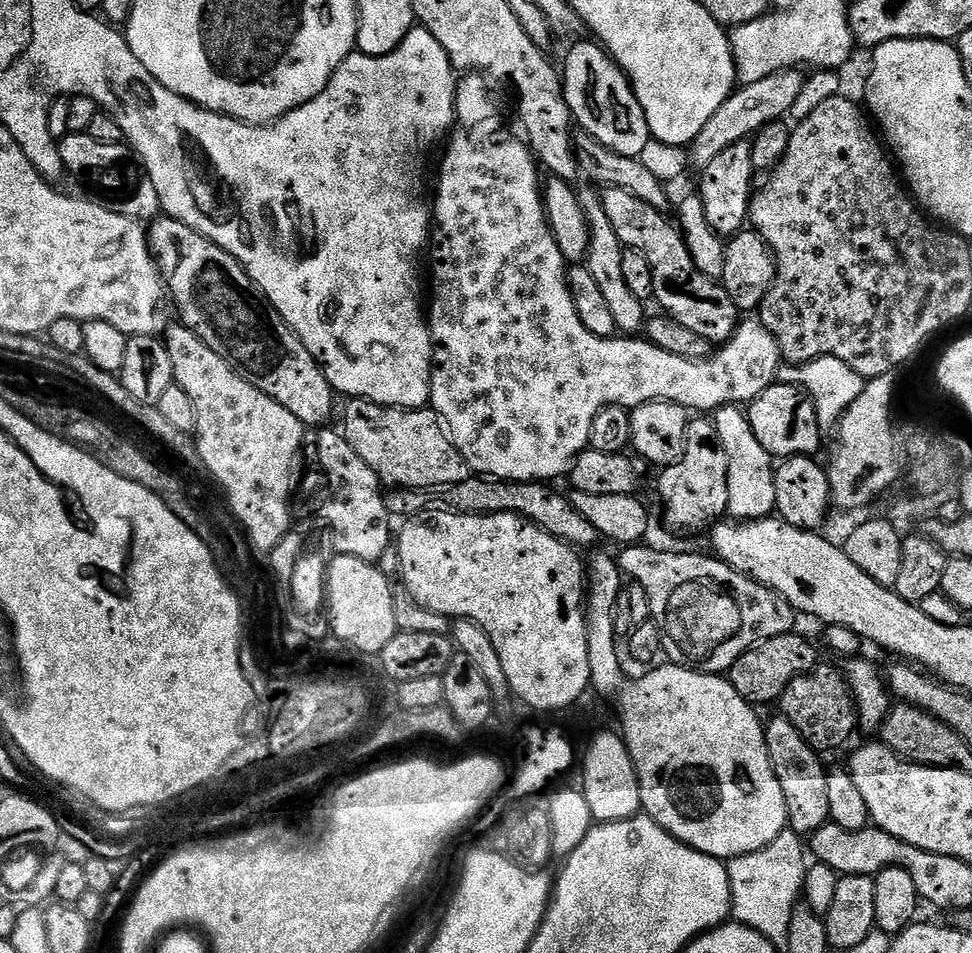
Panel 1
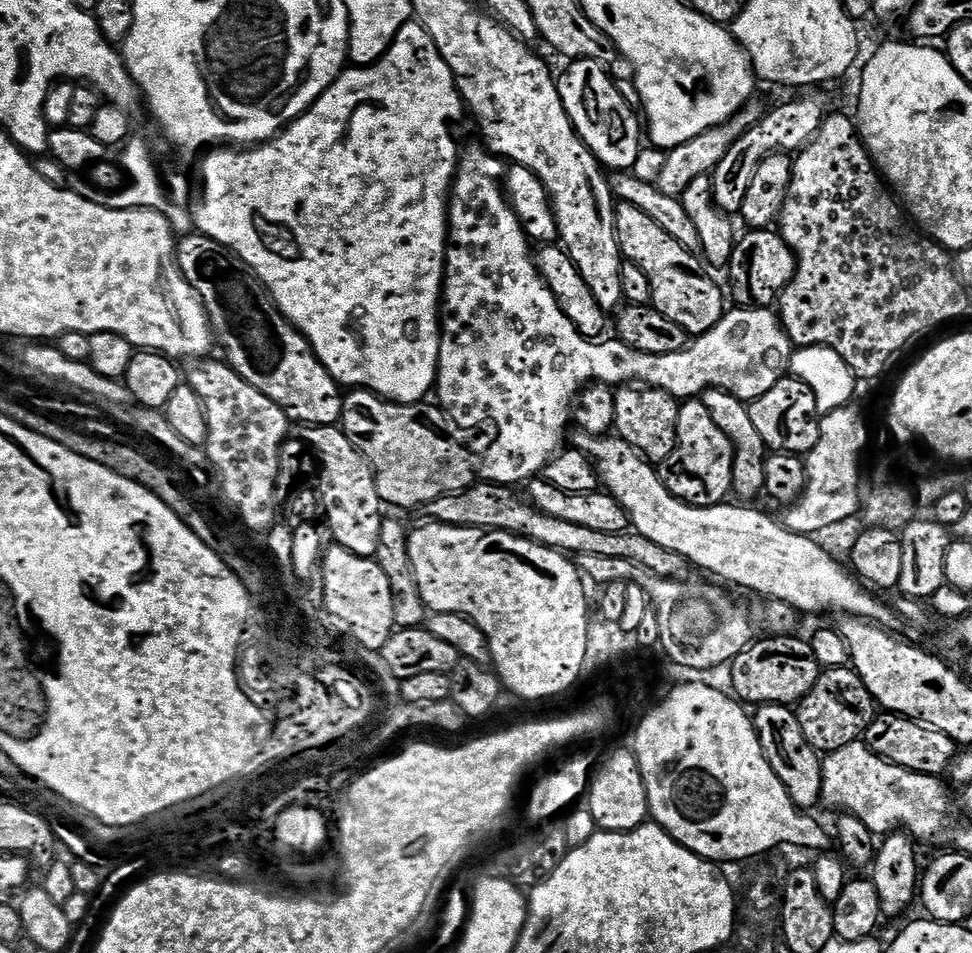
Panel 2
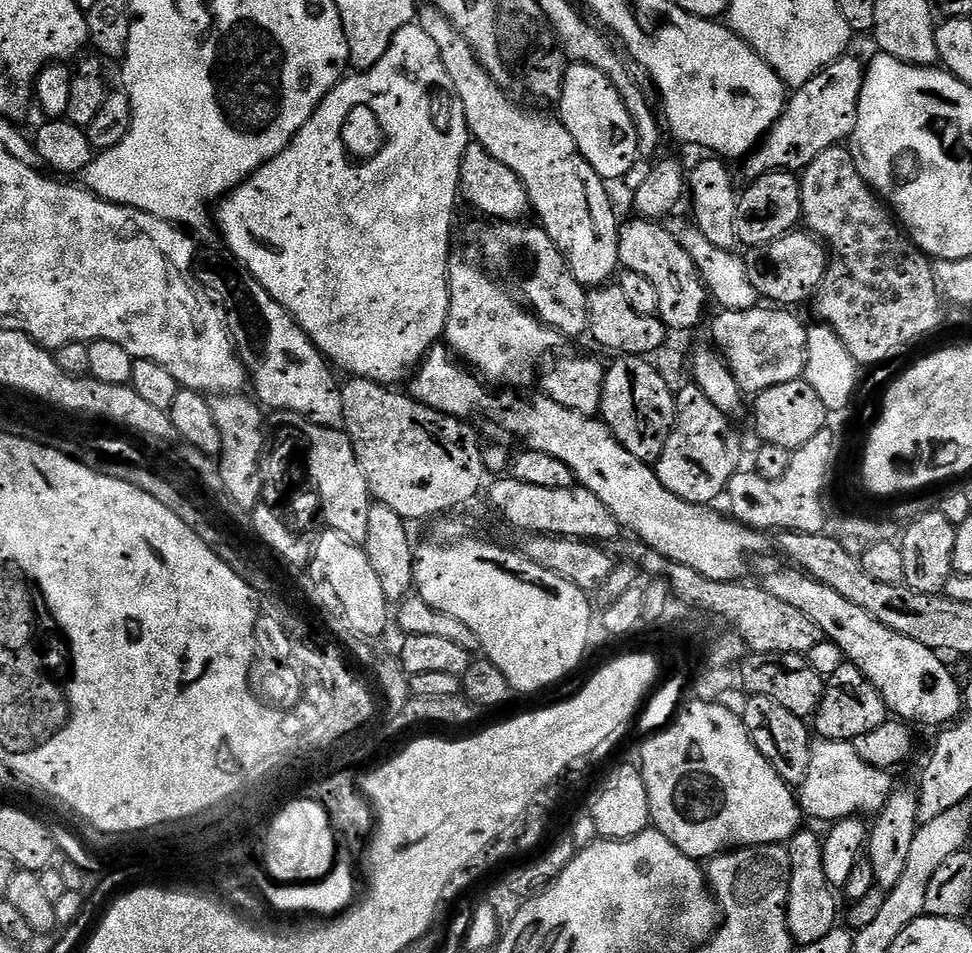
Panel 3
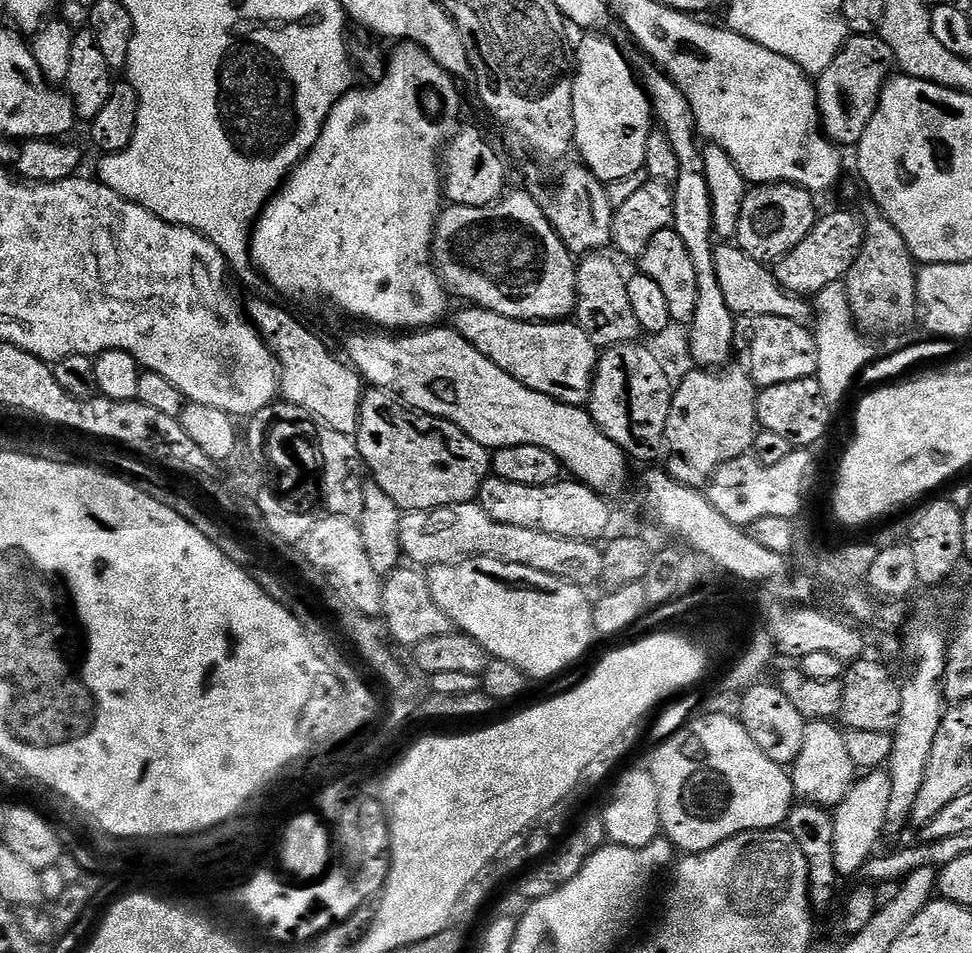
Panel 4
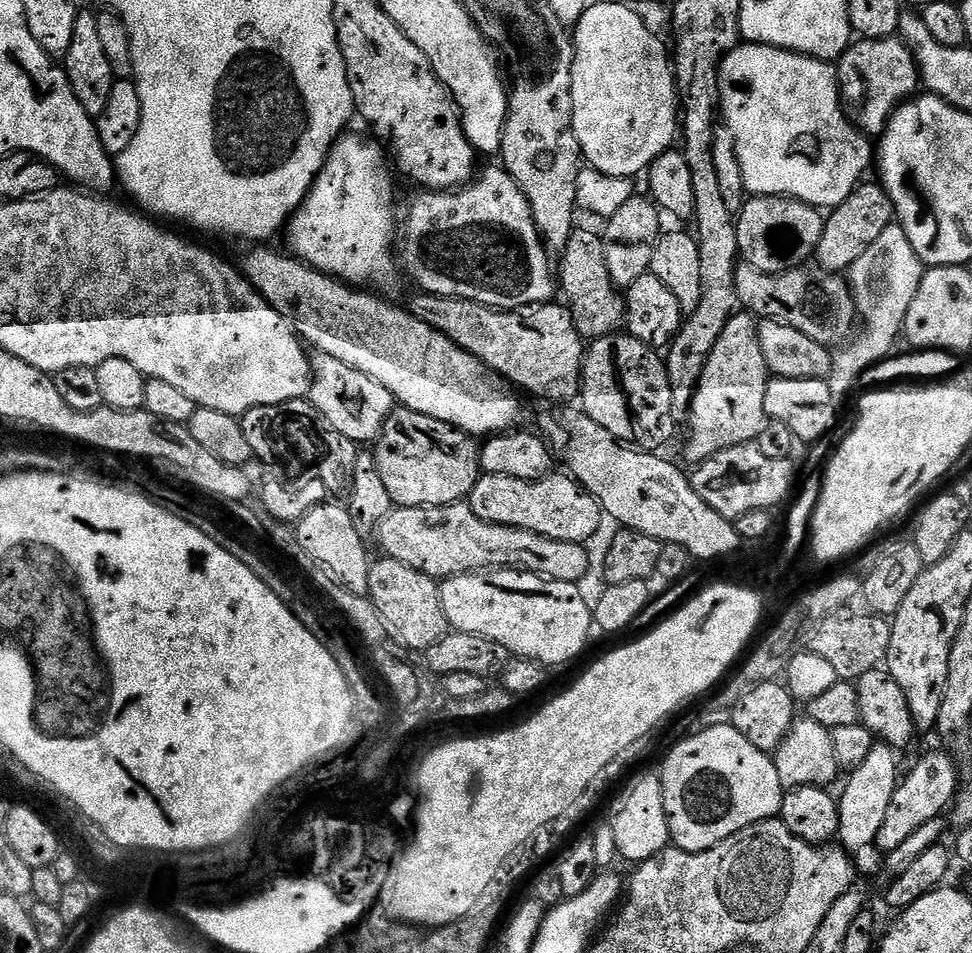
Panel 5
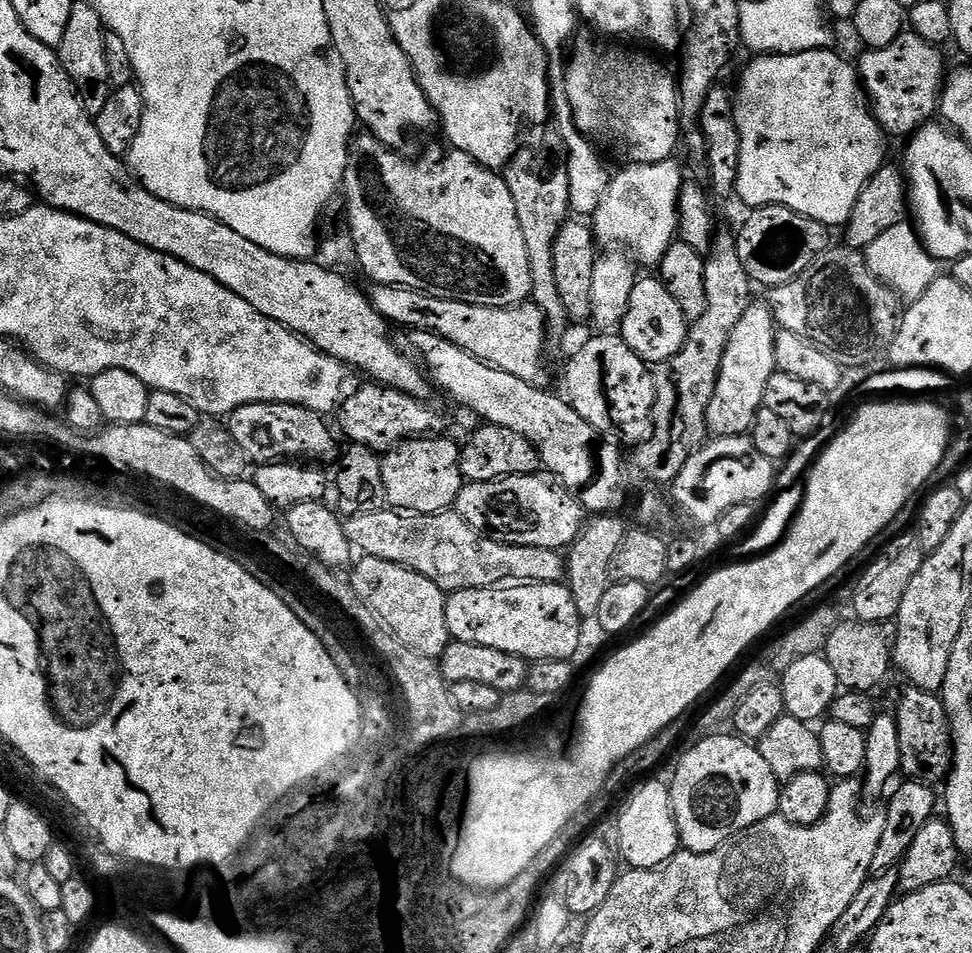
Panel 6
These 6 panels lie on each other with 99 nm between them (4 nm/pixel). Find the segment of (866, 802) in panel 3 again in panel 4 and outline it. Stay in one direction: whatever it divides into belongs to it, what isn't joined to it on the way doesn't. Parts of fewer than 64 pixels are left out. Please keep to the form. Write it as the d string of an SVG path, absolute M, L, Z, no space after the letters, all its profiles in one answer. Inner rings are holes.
M813 720L805 727L802 754L790 766L792 790L801 801L832 810L846 798L858 779L858 769L846 751L844 737L845 733L827 720Z

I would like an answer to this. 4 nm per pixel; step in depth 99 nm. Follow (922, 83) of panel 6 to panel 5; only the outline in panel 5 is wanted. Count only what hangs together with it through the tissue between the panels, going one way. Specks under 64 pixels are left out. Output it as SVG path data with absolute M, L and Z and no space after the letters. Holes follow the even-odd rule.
M887 36L881 40L860 38L849 44L848 49L844 51L844 55L838 61L838 79L840 82L840 104L844 108L844 113L848 115L848 121L869 138L881 136L884 127L896 113L896 109L905 100L911 100L913 96L917 95L922 84L920 68L916 65L916 59L912 57L912 51L903 40L896 36Z

